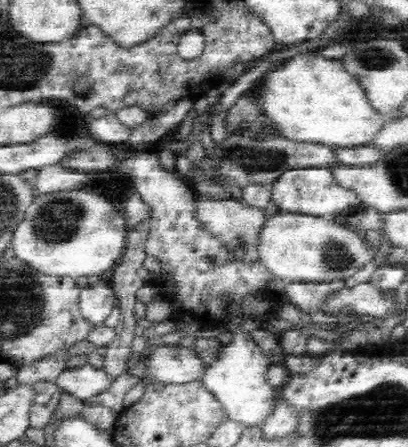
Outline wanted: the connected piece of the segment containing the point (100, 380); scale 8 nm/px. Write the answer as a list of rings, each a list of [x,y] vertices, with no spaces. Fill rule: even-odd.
[[[87,363],[79,368],[65,369],[61,372],[57,384],[85,401],[101,396],[103,392],[109,392],[115,384],[115,376],[111,376],[103,367],[99,369]]]

